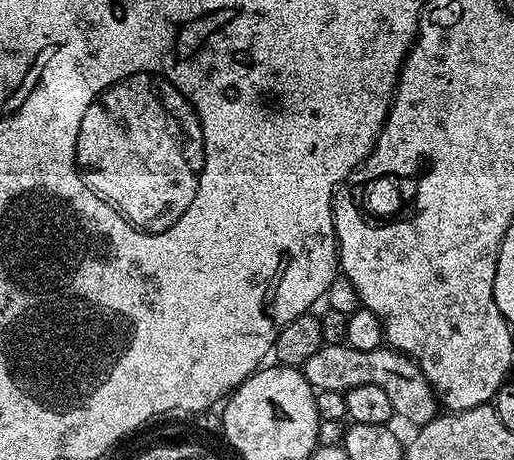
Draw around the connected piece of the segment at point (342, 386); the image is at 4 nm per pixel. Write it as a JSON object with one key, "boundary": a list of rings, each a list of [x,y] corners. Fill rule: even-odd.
{"boundary":[[[325,343],[301,368],[306,375],[306,381],[316,392],[327,390],[346,393],[353,387],[373,383],[375,387],[385,391],[396,416],[409,421],[413,427],[431,422],[439,413],[439,401],[434,388],[425,379],[419,365],[407,354],[399,353],[390,347],[359,351],[346,343]]]}

